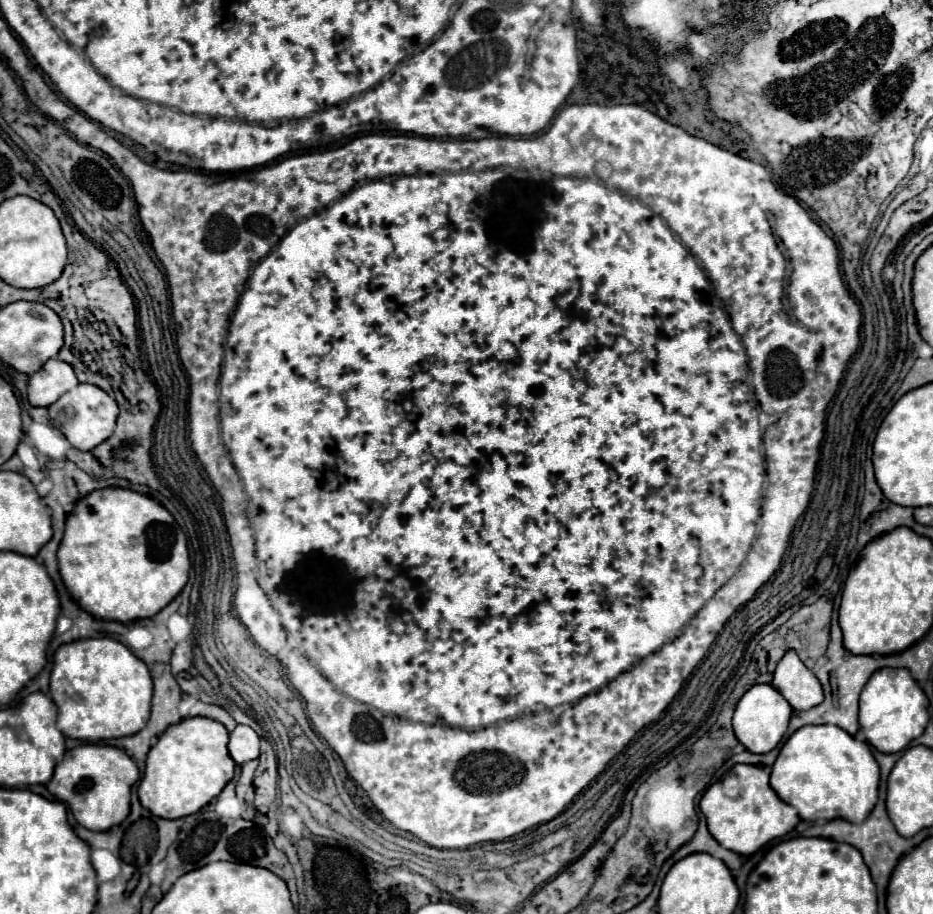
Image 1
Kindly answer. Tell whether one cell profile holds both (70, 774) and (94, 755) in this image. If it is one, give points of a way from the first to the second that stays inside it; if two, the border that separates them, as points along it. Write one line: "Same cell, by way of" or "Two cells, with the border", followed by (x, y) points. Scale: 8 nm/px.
Same cell, by way of (77, 763)

